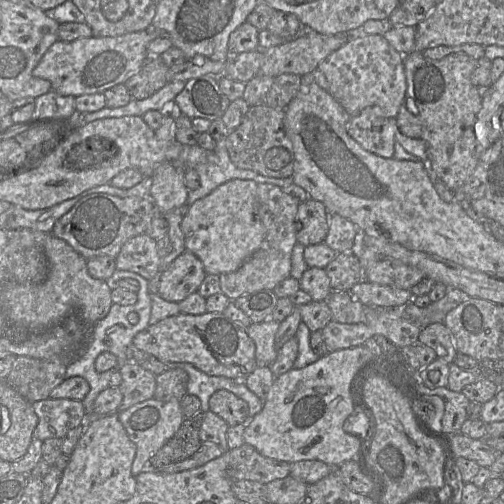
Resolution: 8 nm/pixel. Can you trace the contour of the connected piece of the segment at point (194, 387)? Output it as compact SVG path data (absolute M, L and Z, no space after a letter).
M187 362L165 363L166 370L181 368L188 374L187 393L200 399L200 409L203 413L209 411L211 395L220 389L228 390L247 402L249 419L252 419L263 408L263 402L254 394L244 382L235 381L223 376L211 376Z

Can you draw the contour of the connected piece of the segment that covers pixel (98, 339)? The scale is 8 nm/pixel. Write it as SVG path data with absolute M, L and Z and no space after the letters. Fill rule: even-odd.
M115 268L114 272L122 273L125 278L134 279L139 283L139 290L137 291L137 302L134 305L122 306L112 303L108 314L101 320L99 320L93 327L92 339L88 343L80 357L71 362L67 366L65 377L81 376L90 385L90 391L81 401L85 407L86 414L88 414L88 423L94 420L97 415L93 411L94 401L104 389L110 386L110 376L118 370L126 362L135 362L133 359L133 338L136 334L146 329L149 326L149 319L151 315L151 295L148 290L149 281L145 280L137 273L118 270ZM103 352L109 352L116 356L117 366L116 369L111 369L105 372L97 372L95 369L95 360L97 356Z

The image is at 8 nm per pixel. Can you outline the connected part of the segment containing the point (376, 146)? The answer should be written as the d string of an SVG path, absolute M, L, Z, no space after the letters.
M372 107L351 116L347 125L349 135L365 150L383 158L394 158L394 133L398 129L395 118L381 117Z

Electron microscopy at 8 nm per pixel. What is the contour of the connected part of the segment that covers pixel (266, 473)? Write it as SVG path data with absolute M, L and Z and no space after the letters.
M246 443L229 450L228 474L231 479L267 484L289 476L291 466L290 462L263 456L253 446Z

